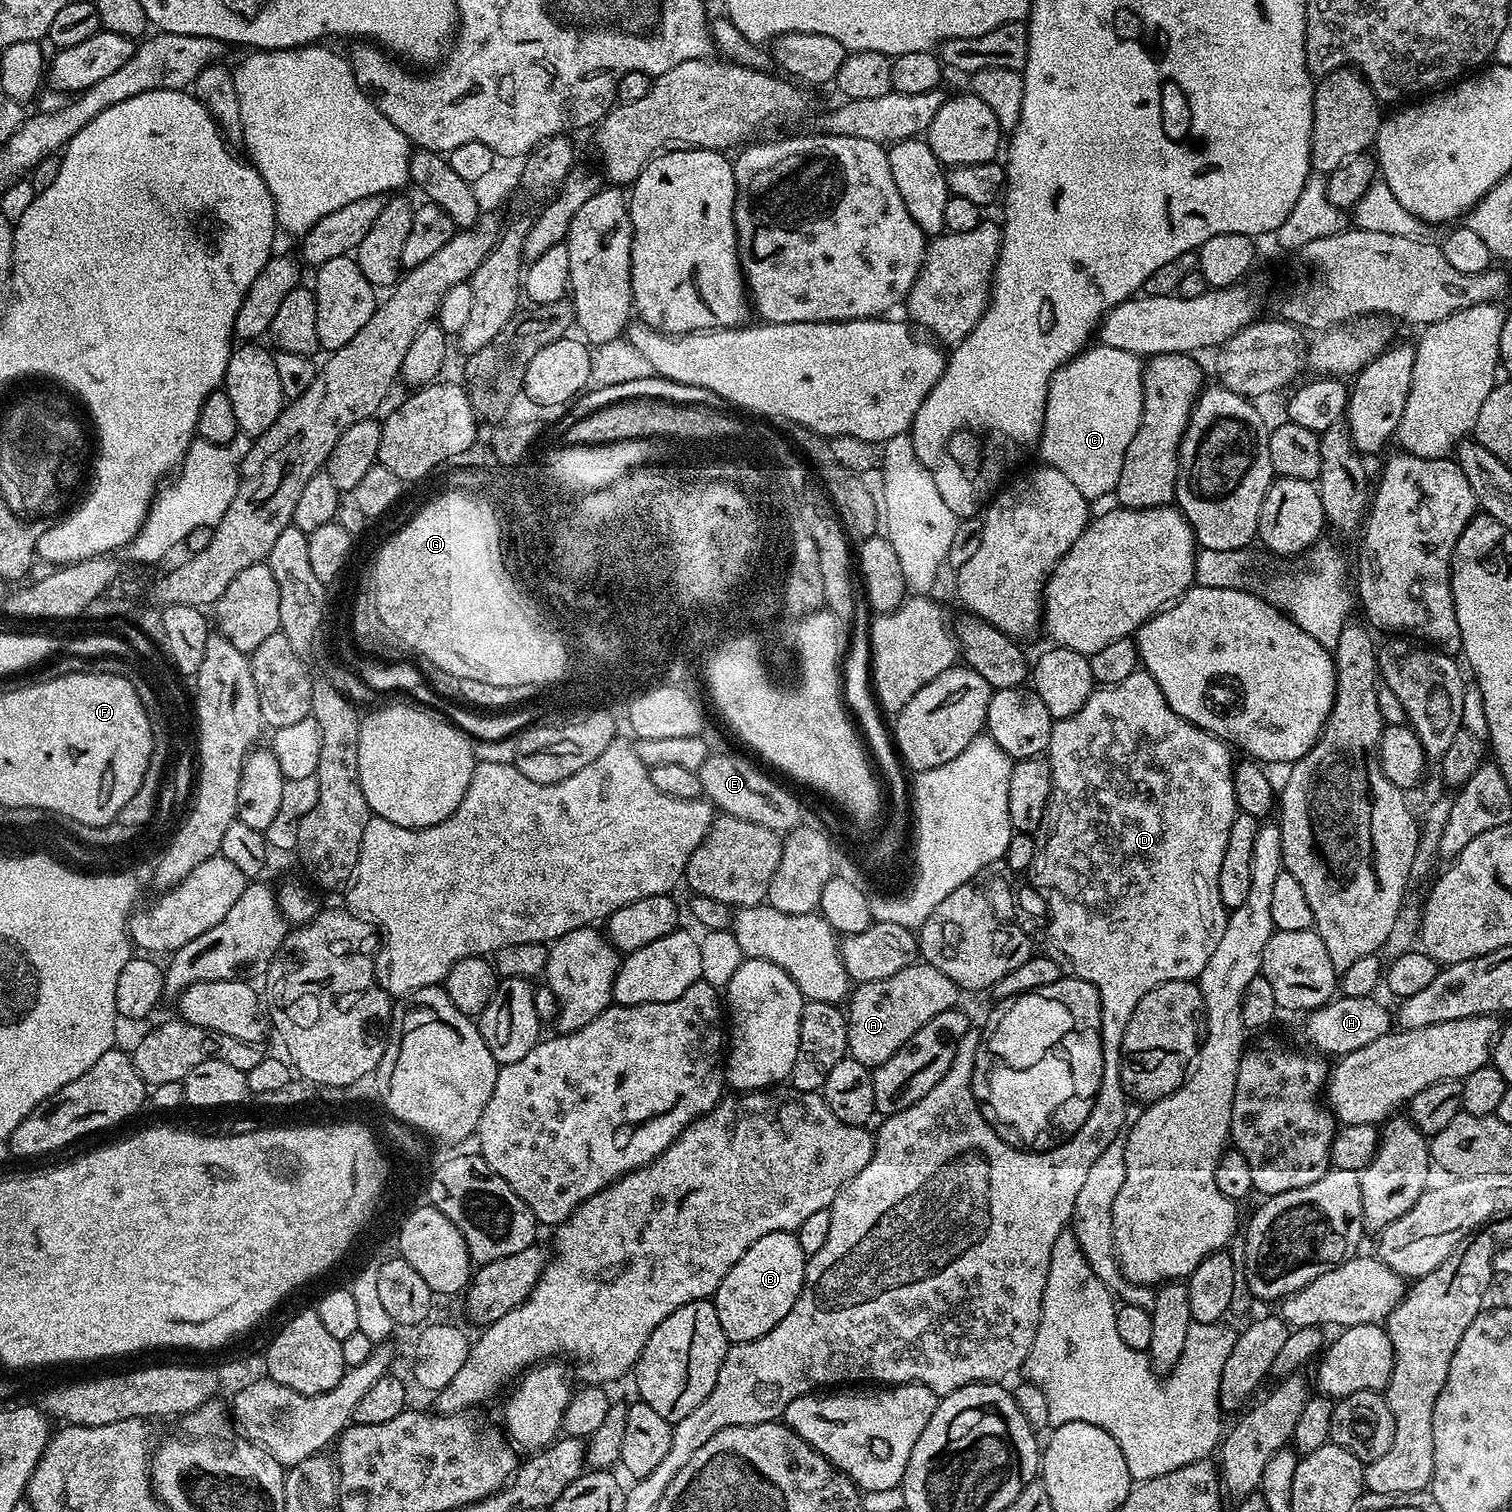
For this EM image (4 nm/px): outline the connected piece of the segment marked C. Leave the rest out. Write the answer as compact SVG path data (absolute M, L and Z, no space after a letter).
M1097 343L1095 346L1089 346L1080 353L1069 359L1067 364L1060 367L1059 370L1048 381L1048 397L1044 403L1044 426L1038 433L1038 449L1040 448L1040 456L1045 465L1050 468L1062 470L1062 474L1066 474L1066 478L1070 478L1070 482L1074 482L1074 486L1078 486L1078 490L1082 490L1082 494L1090 502L1107 492L1115 492L1116 483L1122 474L1122 466L1126 458L1126 450L1130 446L1130 442L1134 438L1134 434L1140 425L1142 418L1142 410L1144 409L1144 364L1141 357L1130 354L1126 350L1114 350L1114 346L1106 346Z

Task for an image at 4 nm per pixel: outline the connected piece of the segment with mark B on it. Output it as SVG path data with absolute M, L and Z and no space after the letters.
M775 1232L766 1234L766 1238L758 1238L758 1242L734 1262L714 1297L718 1322L722 1322L722 1330L732 1344L750 1342L762 1338L762 1334L770 1334L770 1330L790 1314L804 1285L805 1267L804 1251L791 1232Z

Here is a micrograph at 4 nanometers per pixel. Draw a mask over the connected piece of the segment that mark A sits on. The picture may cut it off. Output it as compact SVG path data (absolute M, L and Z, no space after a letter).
M923 962L906 966L906 970L890 974L890 978L856 984L846 1004L848 1056L868 1068L878 1067L899 1048L906 1046L910 1038L914 1038L914 1034L918 1034L918 1030L930 1022L930 1018L938 1018L938 1014L953 1011L959 996L962 996L961 989L950 982L942 970L934 970L934 966Z

